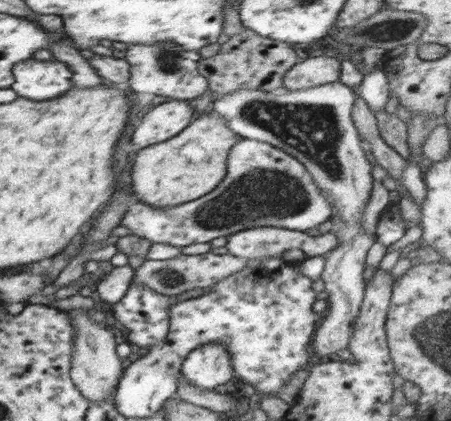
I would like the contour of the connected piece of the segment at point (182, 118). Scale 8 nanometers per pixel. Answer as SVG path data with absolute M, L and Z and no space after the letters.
M162 99L144 115L138 127L135 128L134 134L132 134L131 142L138 149L142 149L159 142L168 141L170 138L176 137L182 130L185 130L193 121L193 116L194 109L190 107L188 101Z

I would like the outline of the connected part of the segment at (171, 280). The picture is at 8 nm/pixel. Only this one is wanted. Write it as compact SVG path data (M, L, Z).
M212 252L198 255L181 254L176 258L170 258L168 260L146 259L134 271L132 284L144 285L145 288L152 289L156 293L174 297L194 287L209 288L209 286L228 278L231 274L243 270L247 266L248 261L249 259L247 258L237 257L229 252L224 255L218 255Z

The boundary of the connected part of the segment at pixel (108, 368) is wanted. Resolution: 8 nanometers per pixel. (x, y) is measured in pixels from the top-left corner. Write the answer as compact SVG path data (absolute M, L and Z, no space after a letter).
M68 309L64 312L71 316L74 326L74 349L70 357L70 377L76 389L90 403L102 403L113 399L116 388L126 364L116 352L116 340L113 334L104 327L90 319L87 313L81 313L81 309Z

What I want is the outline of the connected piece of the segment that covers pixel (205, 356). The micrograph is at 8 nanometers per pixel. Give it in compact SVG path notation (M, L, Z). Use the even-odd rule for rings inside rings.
M206 345L194 349L188 358L184 360L181 366L181 375L186 377L196 388L204 388L204 390L213 390L220 384L229 385L234 378L234 370L232 370L232 360L230 356L224 352L224 346Z

